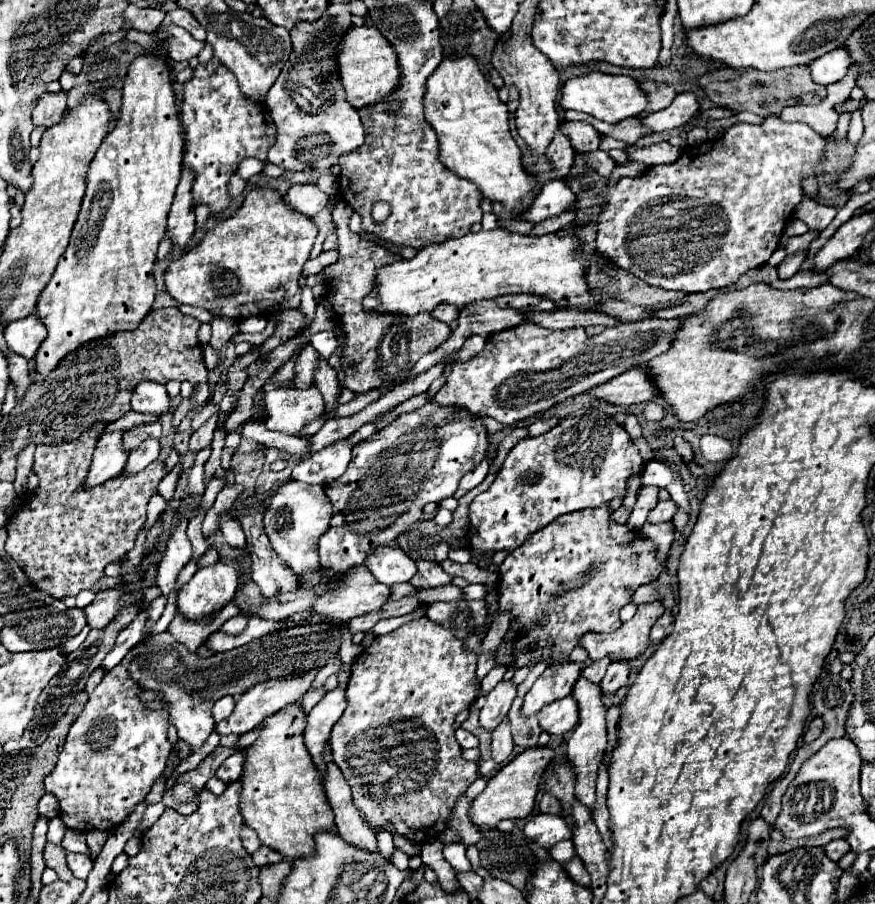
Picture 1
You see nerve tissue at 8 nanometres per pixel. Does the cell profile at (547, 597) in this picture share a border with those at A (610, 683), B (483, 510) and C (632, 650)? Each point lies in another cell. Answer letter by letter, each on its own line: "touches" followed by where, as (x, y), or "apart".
A: apart
B: touches (554, 519)
C: touches (599, 632)

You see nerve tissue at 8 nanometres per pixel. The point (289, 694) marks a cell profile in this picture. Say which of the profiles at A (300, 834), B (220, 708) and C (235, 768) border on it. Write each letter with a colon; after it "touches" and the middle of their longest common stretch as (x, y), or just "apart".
A: touches (277, 712)
B: touches (228, 715)
C: apart

